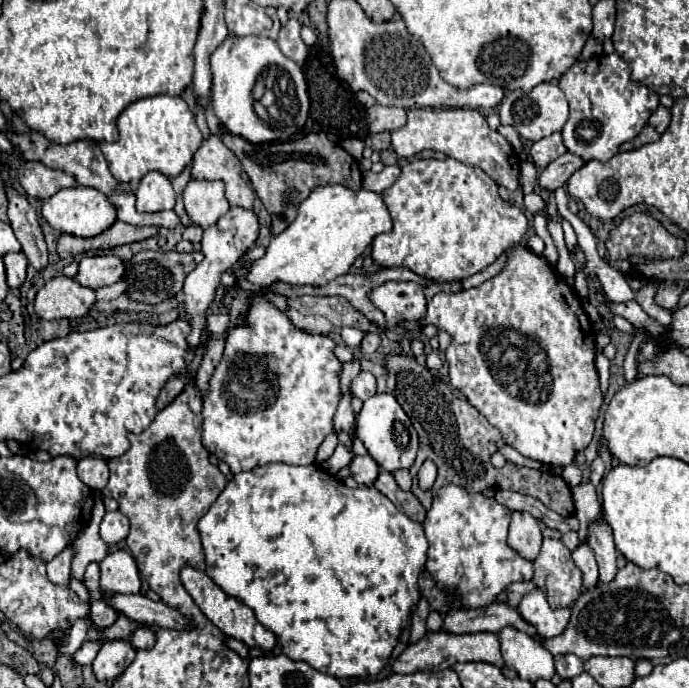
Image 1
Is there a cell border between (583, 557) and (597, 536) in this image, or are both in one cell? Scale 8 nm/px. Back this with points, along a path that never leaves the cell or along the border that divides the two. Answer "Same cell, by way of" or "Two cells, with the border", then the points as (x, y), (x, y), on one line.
Two cells, with the border (587, 542), (588, 545), (590, 545), (590, 547), (593, 549), (593, 552), (596, 556), (596, 561), (599, 567), (599, 584)

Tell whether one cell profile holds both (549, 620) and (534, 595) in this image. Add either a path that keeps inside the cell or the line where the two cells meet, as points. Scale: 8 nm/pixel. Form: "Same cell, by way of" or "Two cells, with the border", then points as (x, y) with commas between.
Same cell, by way of (543, 608)

